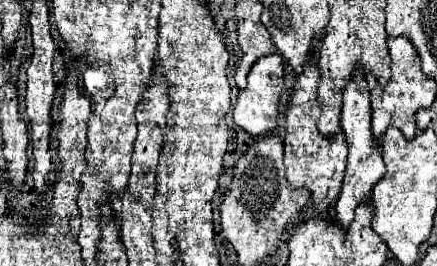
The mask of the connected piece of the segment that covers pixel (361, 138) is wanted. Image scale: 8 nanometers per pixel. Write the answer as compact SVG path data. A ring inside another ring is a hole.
M359 64L355 66L351 82L343 88L341 128L347 136L349 158L347 158L347 170L345 170L345 180L343 180L343 186L341 186L341 194L335 202L335 212L337 212L337 220L347 230L349 224L353 222L355 208L371 192L371 186L375 186L375 182L379 182L379 178L383 176L383 170L385 170L379 140L371 132L371 94L369 94L369 86L365 82L365 72L361 70Z

